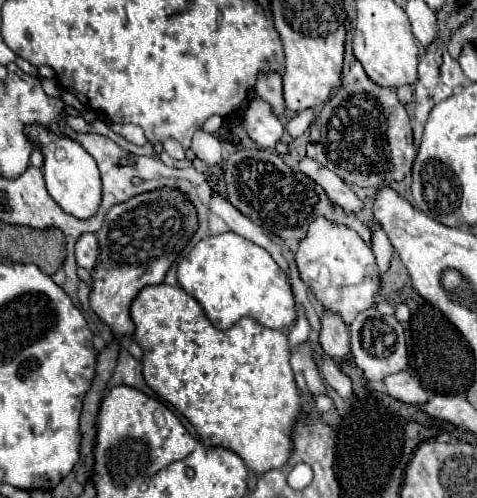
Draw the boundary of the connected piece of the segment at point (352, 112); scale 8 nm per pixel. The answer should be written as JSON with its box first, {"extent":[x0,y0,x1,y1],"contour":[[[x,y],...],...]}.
{"extent":[308,62,416,188],"contour":[[[354,62],[342,78],[340,90],[324,104],[310,126],[308,156],[338,174],[346,184],[382,188],[406,178],[416,154],[412,128],[404,106],[396,98],[396,88],[378,88]]]}

